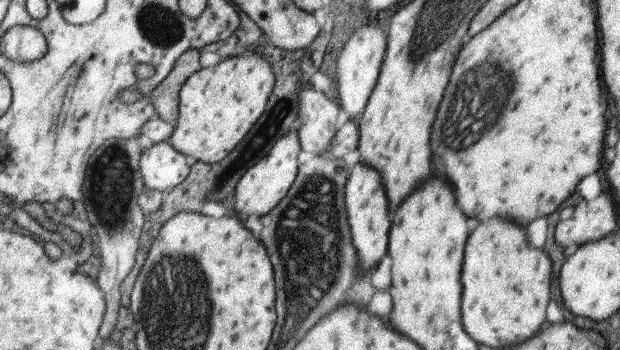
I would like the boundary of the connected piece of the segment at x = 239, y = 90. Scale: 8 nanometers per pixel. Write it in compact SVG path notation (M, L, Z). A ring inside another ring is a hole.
M260 50L254 51L253 55L244 53L228 56L213 67L206 67L195 72L182 87L179 123L169 141L180 152L186 156L193 156L198 161L202 160L208 164L223 161L244 142L246 136L256 126L258 119L265 114L276 83L277 76L273 64Z

